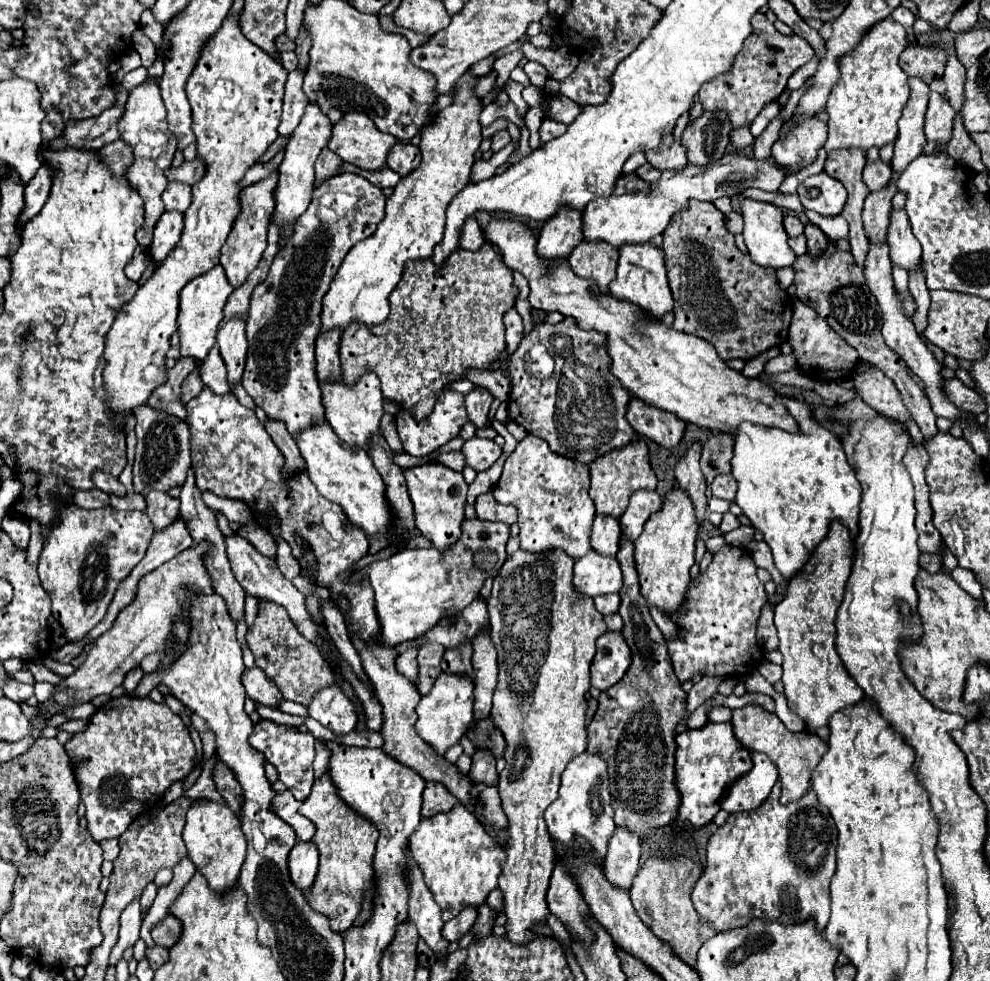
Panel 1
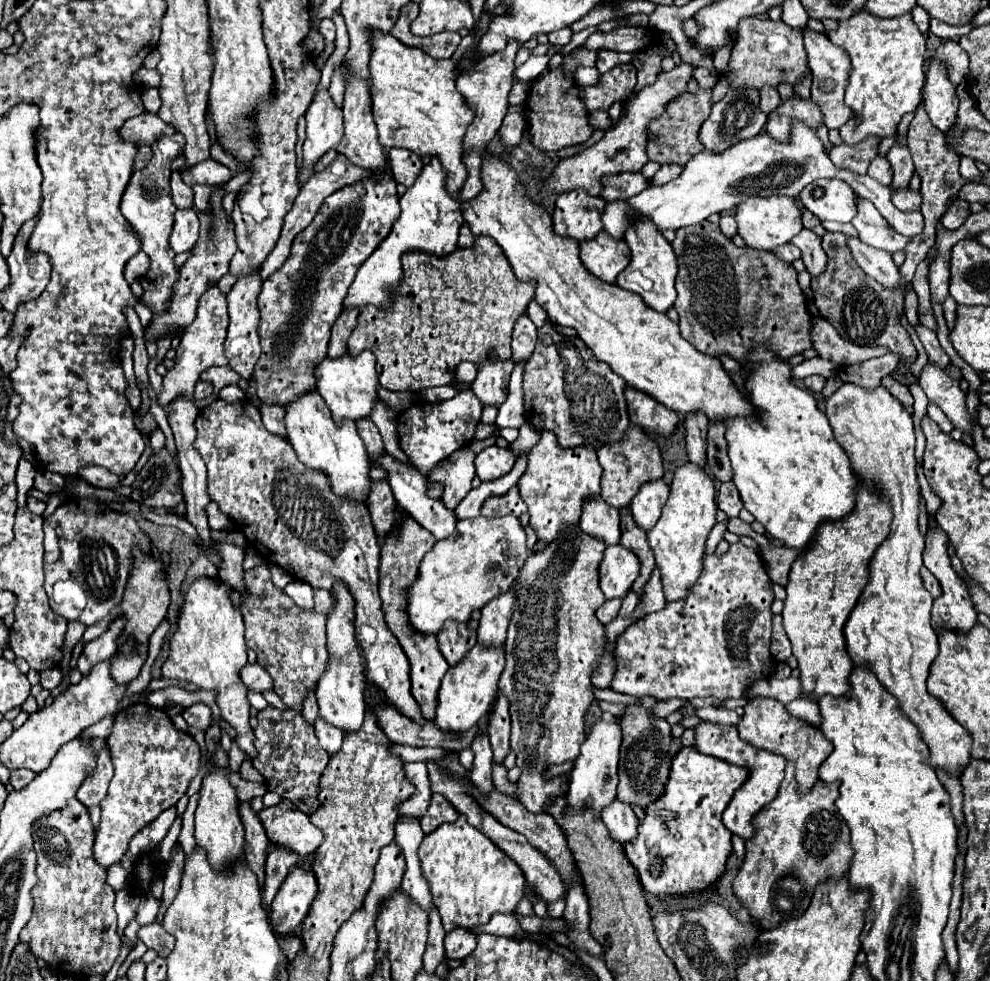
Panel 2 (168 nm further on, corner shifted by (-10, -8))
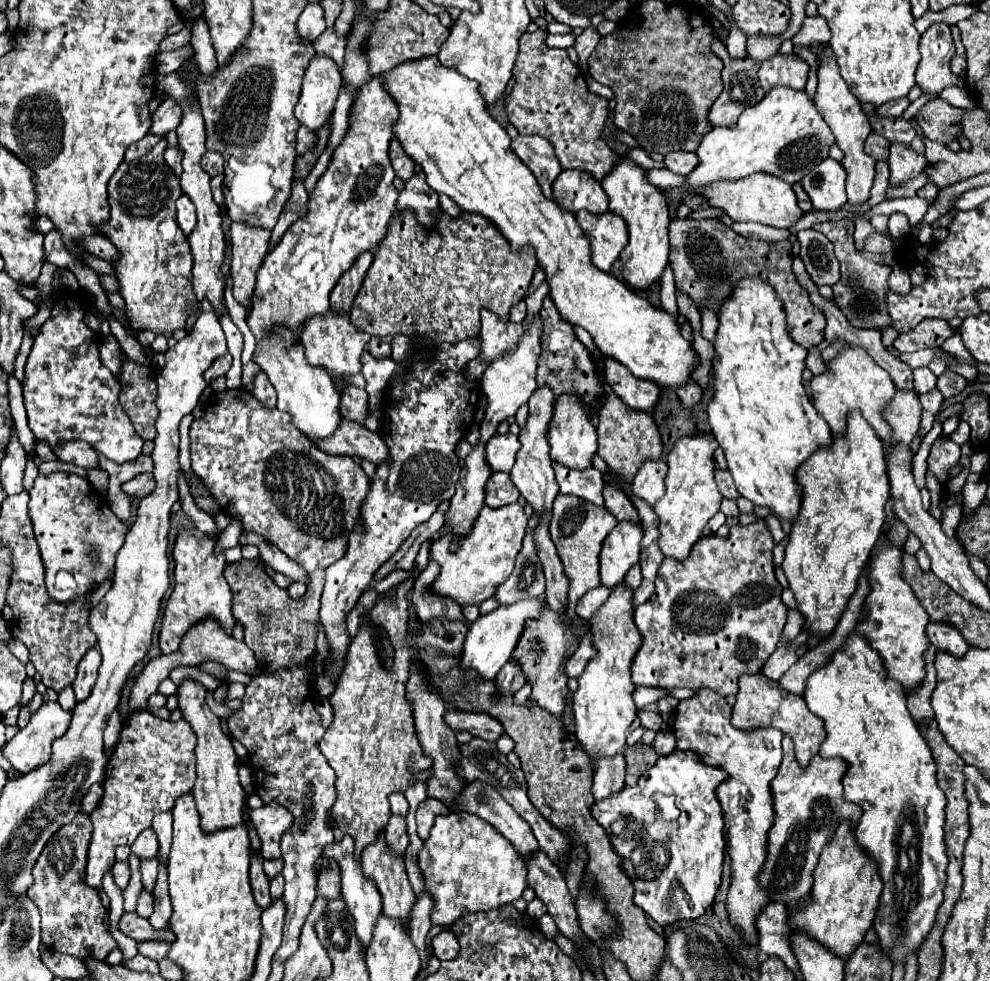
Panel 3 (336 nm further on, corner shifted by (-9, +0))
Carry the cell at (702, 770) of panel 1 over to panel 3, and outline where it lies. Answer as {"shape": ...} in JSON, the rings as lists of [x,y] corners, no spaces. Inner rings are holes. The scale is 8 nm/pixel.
{"shape":[[[674,750],[668,756],[660,756],[658,762],[640,776],[636,786],[626,786],[624,792],[610,796],[608,800],[598,800],[594,804],[594,816],[604,826],[614,850],[624,858],[624,870],[634,884],[634,902],[658,924],[668,926],[682,918],[702,916],[714,902],[716,890],[720,886],[720,874],[724,866],[726,840],[724,840],[724,822],[722,810],[716,798],[716,788],[728,778],[722,768],[708,766],[700,760],[696,752]],[[652,794],[672,794],[676,796],[676,806],[680,808],[680,818],[674,822],[664,822],[654,818]]]}

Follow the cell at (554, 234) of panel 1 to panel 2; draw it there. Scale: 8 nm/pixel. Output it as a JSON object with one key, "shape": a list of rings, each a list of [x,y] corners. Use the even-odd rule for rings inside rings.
{"shape":[[[581,188],[559,196],[553,212],[555,232],[579,242],[591,240],[601,232],[601,212],[605,212],[605,204],[601,196],[589,196],[589,192]]]}

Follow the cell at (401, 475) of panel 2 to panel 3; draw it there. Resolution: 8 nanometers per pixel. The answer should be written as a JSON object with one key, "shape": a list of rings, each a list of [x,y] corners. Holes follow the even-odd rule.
{"shape":[[[344,420],[340,428],[336,430],[336,436],[332,440],[324,440],[324,444],[318,444],[324,452],[332,454],[346,454],[346,456],[358,456],[362,460],[370,460],[374,464],[386,464],[390,460],[388,446],[384,444],[382,436],[378,432],[368,430],[362,424]]]}

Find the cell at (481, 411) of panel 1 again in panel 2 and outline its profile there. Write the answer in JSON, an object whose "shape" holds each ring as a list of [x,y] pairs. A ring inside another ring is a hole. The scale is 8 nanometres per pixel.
{"shape":[[[489,352],[487,360],[477,366],[477,378],[471,384],[471,390],[483,404],[501,406],[507,398],[509,374],[513,370],[513,360],[499,360],[493,352]]]}

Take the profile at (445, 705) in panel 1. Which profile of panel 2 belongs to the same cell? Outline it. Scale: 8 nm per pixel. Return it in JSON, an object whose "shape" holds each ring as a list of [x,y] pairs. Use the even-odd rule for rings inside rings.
{"shape":[[[475,644],[473,650],[467,652],[465,660],[455,664],[447,670],[441,688],[439,688],[439,706],[435,724],[441,730],[449,732],[463,732],[477,724],[485,712],[489,712],[495,696],[497,696],[497,682],[505,666],[505,648],[503,646],[483,646]]]}

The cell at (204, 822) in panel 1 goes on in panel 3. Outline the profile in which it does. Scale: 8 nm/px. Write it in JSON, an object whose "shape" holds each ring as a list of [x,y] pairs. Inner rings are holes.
{"shape":[[[184,680],[184,684],[180,684],[178,688],[178,706],[184,714],[184,720],[190,722],[192,730],[198,736],[198,746],[196,746],[198,780],[192,788],[192,796],[198,806],[200,826],[204,828],[206,834],[212,834],[216,830],[242,824],[242,806],[246,804],[246,792],[238,780],[238,768],[236,768],[238,756],[234,752],[234,746],[230,738],[222,732],[220,718],[210,712],[204,696],[206,696],[206,688],[194,680]]]}

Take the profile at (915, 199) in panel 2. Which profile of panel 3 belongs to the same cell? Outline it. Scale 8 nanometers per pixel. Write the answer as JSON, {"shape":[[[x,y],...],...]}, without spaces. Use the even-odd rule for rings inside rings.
{"shape":[[[904,144],[890,146],[890,188],[900,188],[908,180],[916,178],[924,170],[924,156],[912,152],[912,148],[904,148]]]}

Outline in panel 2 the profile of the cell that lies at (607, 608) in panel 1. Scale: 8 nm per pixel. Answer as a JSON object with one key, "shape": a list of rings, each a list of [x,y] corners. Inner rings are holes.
{"shape":[[[619,598],[605,600],[605,602],[601,604],[601,608],[597,608],[595,616],[597,616],[597,620],[599,620],[601,624],[607,624],[607,622],[611,622],[611,620],[617,616],[619,608],[621,608],[621,600],[619,600]]]}

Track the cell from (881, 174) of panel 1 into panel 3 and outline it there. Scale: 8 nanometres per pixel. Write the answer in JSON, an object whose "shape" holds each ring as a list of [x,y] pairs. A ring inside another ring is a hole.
{"shape":[[[872,132],[872,134],[866,138],[864,152],[866,152],[868,156],[872,156],[876,162],[888,160],[888,150],[890,150],[890,144],[888,144],[888,140],[884,140],[884,136]]]}

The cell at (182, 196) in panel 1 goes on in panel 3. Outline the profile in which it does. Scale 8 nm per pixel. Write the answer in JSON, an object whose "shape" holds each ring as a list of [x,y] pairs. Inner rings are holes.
{"shape":[[[166,148],[164,158],[166,158],[166,164],[174,170],[174,174],[180,176],[180,174],[182,174],[182,166],[180,166],[180,160],[182,160],[180,148]]]}

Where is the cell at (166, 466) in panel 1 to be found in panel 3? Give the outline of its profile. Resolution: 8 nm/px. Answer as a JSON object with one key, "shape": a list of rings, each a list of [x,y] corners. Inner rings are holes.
{"shape":[[[138,474],[132,480],[122,484],[122,490],[130,496],[138,496],[138,498],[146,498],[148,494],[152,494],[156,490],[156,480],[152,474]]]}

